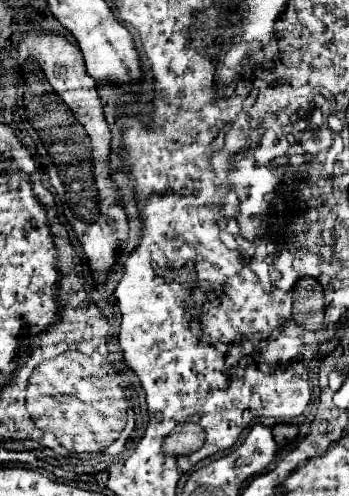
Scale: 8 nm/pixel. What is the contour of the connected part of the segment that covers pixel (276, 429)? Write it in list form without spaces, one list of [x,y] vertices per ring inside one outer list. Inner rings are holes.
[[[274,425],[272,435],[274,435],[274,441],[280,447],[284,447],[284,445],[290,445],[298,437],[298,427],[296,425]]]

